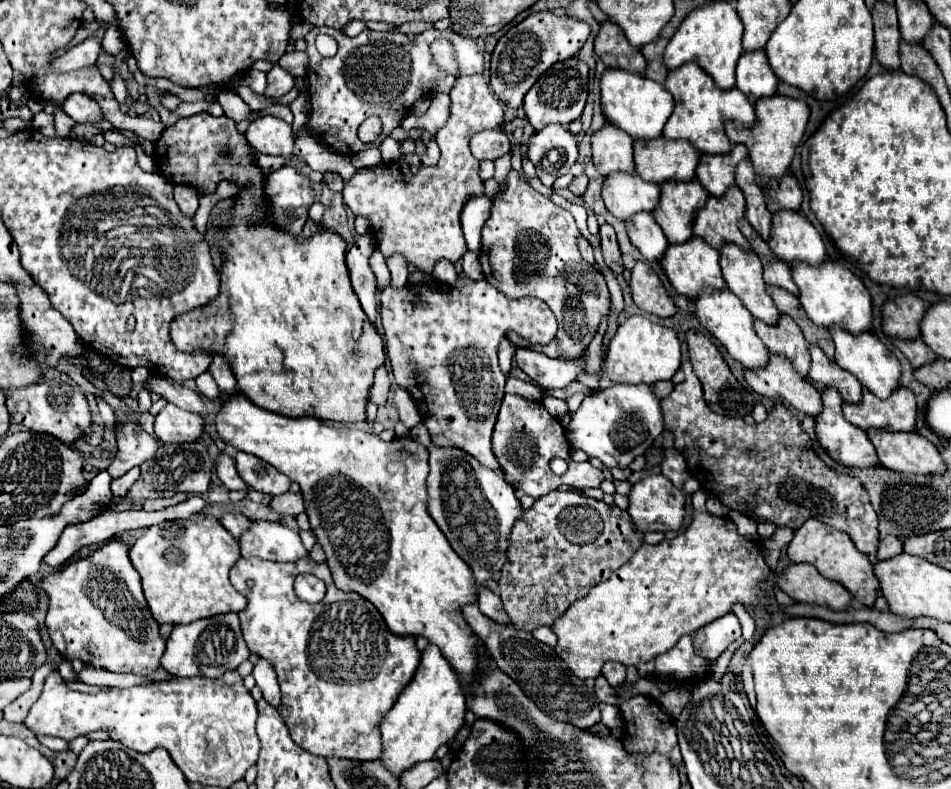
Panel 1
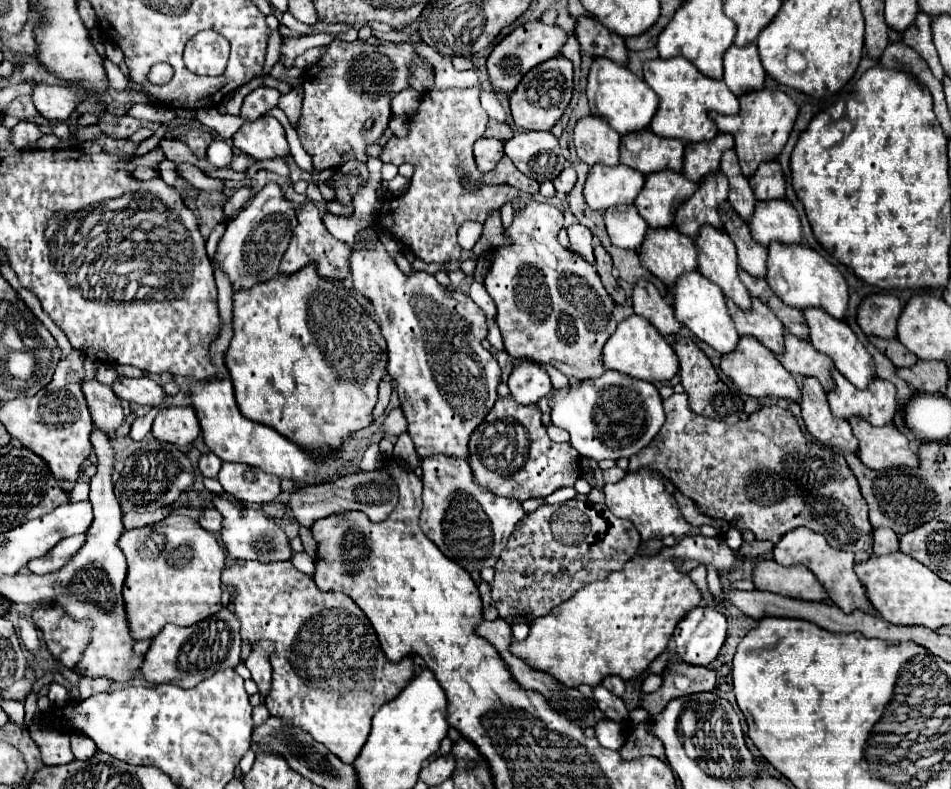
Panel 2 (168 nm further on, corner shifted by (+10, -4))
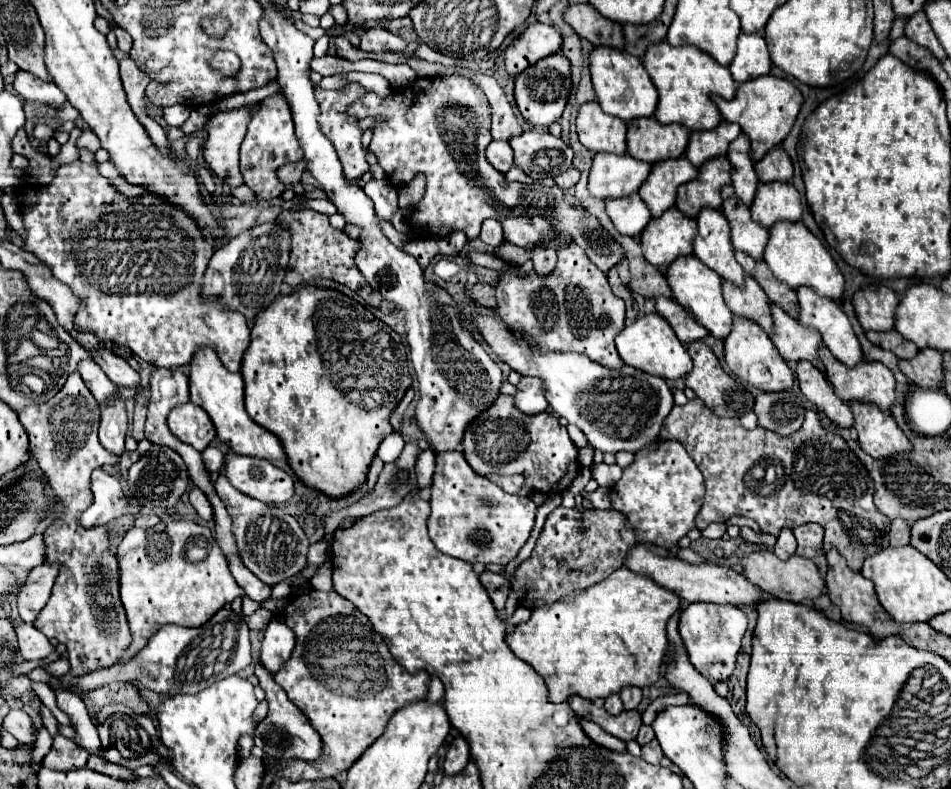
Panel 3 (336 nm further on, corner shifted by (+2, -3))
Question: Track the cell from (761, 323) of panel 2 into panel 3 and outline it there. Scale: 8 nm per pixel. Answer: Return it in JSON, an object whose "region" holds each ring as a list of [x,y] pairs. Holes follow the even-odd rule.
{"region":[[[746,274],[746,284],[742,290],[734,286],[732,282],[722,282],[722,292],[724,292],[724,300],[728,308],[732,310],[732,314],[754,320],[758,326],[762,326],[766,334],[772,332],[774,322],[770,314],[768,296],[752,276]]]}

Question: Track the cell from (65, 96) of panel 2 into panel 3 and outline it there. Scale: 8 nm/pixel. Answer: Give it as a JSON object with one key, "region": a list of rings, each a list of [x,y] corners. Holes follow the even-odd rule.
{"region":[[[20,70],[16,74],[12,86],[14,86],[16,94],[20,94],[28,102],[40,102],[40,104],[54,106],[54,108],[60,108],[62,102],[66,102],[66,96],[54,82],[44,82],[30,72]]]}

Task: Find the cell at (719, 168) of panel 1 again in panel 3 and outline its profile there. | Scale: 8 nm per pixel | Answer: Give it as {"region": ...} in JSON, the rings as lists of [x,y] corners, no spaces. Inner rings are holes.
{"region":[[[722,120],[722,122],[720,122],[716,128],[712,128],[712,130],[692,132],[684,156],[698,168],[698,166],[702,166],[708,158],[726,154],[730,142],[732,142],[734,138],[738,138],[740,132],[742,132],[742,130],[740,130],[738,124],[726,122],[726,120]]]}

